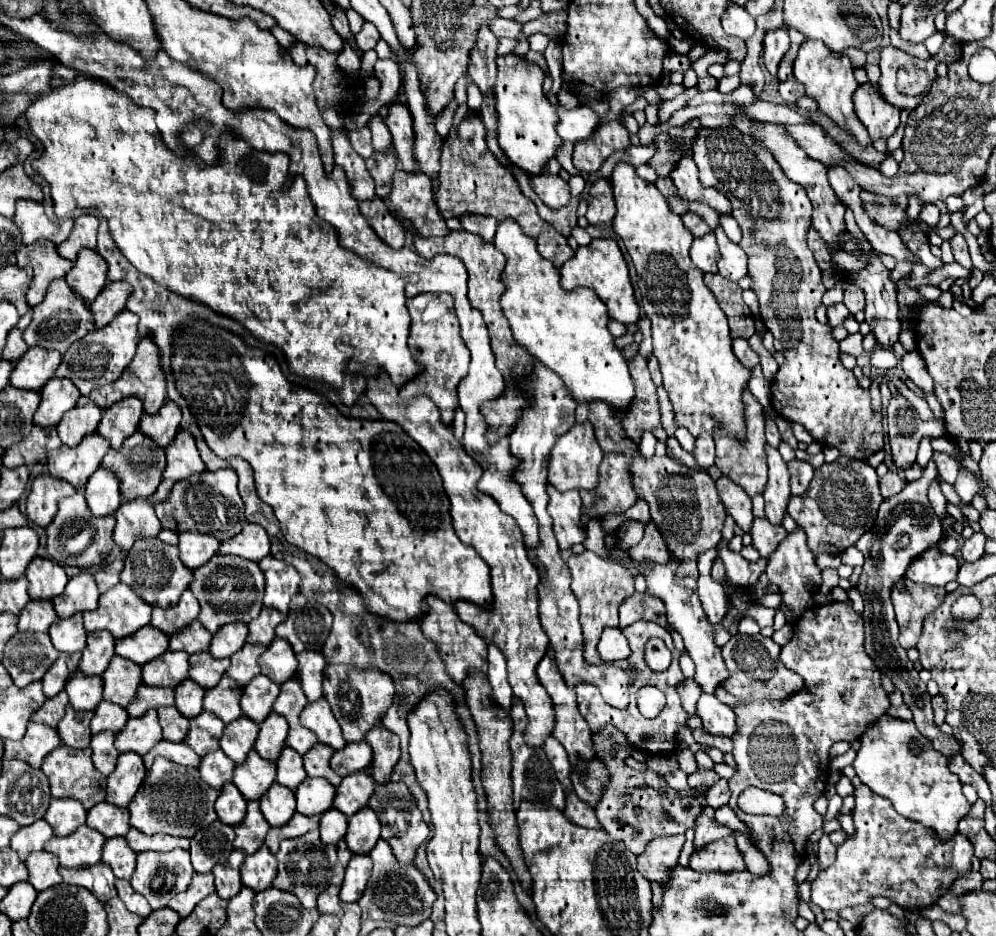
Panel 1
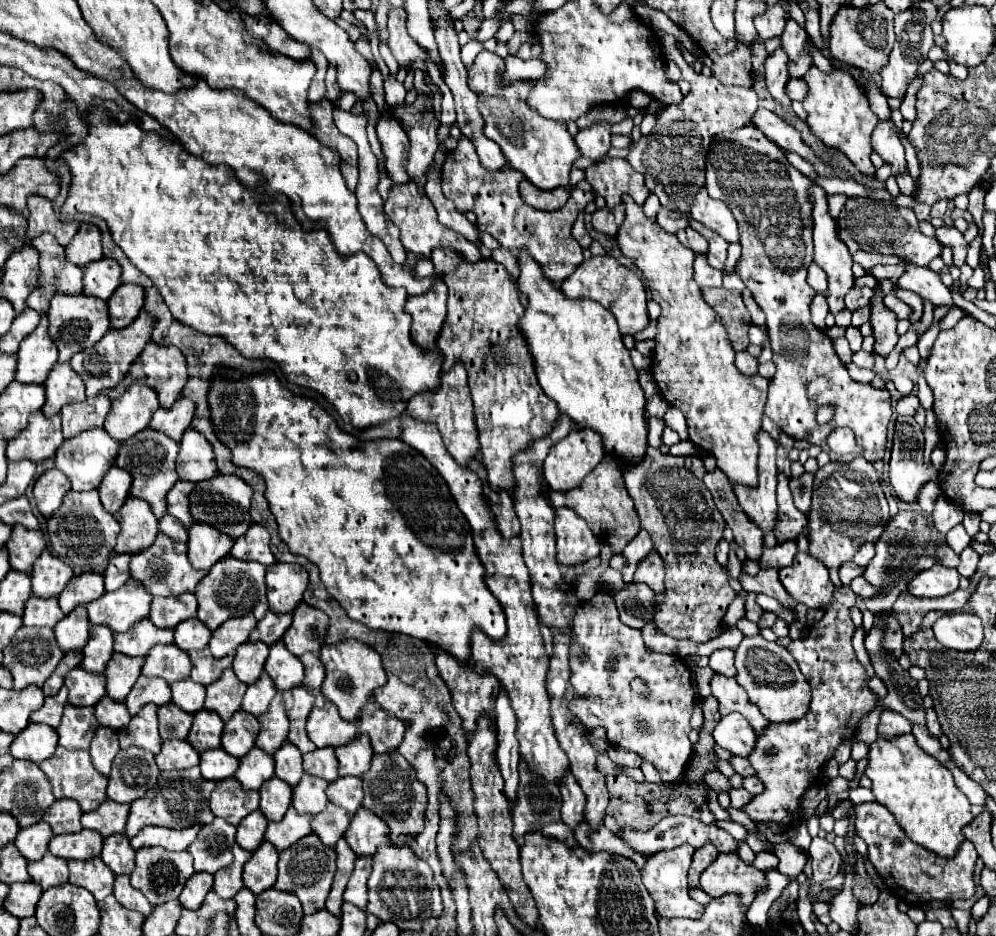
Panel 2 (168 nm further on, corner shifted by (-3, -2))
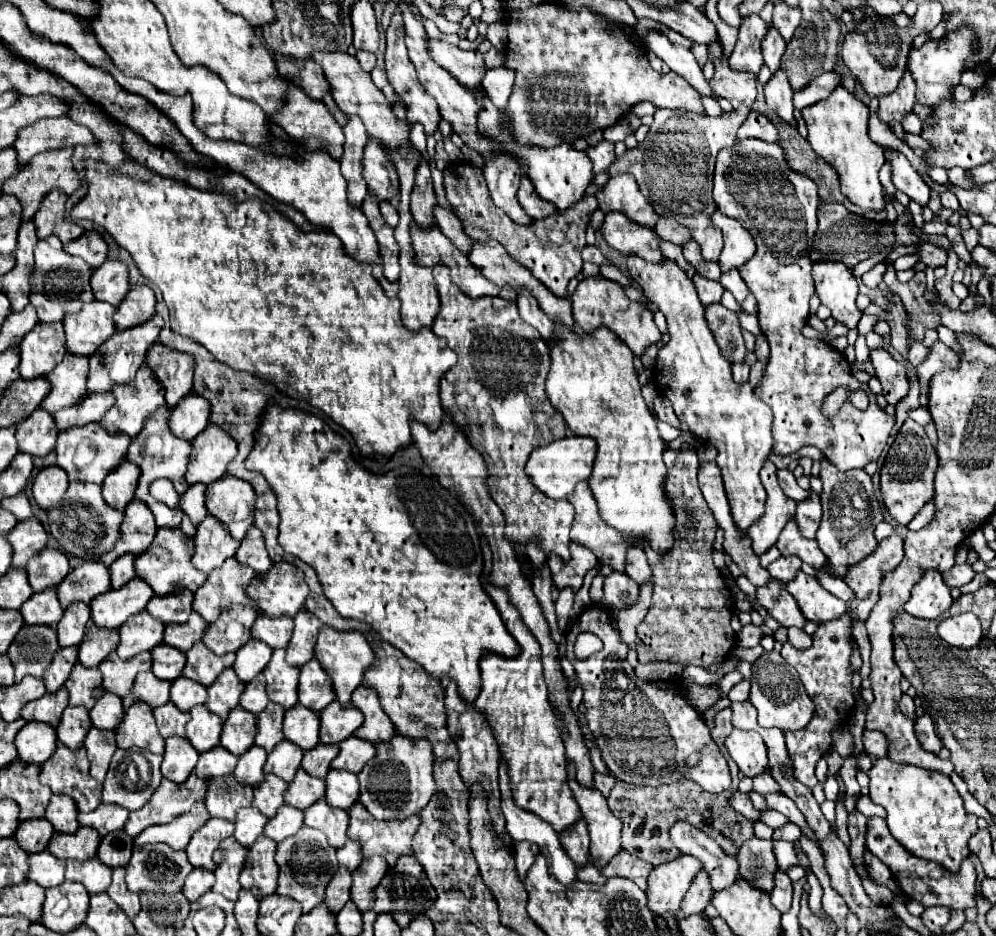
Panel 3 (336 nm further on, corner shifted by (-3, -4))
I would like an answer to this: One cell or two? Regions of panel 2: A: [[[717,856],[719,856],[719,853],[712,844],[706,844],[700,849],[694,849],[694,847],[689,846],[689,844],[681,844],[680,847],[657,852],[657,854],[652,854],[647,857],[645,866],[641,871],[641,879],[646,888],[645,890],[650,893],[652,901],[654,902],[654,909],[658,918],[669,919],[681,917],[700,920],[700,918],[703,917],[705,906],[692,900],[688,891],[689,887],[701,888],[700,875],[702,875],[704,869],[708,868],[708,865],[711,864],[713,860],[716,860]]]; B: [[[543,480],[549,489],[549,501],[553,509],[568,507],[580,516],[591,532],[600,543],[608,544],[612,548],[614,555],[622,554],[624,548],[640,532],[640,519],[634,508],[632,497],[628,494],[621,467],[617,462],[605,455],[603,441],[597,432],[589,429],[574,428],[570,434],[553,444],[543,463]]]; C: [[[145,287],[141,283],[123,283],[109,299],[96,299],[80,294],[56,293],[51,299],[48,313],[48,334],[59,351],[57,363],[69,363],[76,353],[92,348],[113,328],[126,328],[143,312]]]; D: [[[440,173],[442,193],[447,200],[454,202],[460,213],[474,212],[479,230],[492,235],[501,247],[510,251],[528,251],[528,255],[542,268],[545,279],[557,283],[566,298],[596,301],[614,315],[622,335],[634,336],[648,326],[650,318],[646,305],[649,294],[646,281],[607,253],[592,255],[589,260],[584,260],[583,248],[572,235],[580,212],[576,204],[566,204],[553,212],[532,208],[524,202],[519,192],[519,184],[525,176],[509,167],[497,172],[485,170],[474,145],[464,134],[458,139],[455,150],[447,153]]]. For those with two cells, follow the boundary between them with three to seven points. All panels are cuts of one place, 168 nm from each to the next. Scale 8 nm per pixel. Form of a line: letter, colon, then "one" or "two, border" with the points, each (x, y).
A: two, border (695, 849), (686, 877), (689, 886)
B: two, border (605, 455), (576, 487), (563, 492), (557, 490), (549, 491)
C: two, border (107, 301), (108, 318), (112, 328)
D: two, border (583, 259), (572, 273), (559, 285)

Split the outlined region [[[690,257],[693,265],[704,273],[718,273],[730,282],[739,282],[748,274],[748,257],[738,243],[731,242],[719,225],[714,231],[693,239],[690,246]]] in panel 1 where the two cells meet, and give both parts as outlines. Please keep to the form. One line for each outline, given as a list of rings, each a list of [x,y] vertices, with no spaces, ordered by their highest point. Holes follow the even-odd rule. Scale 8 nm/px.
[[[719,225],[714,230],[714,237],[717,239],[718,253],[718,274],[729,279],[730,282],[739,282],[748,274],[748,257],[738,243],[731,242]]]
[[[714,231],[693,239],[692,246],[690,246],[690,257],[698,270],[704,273],[718,273],[720,254]]]

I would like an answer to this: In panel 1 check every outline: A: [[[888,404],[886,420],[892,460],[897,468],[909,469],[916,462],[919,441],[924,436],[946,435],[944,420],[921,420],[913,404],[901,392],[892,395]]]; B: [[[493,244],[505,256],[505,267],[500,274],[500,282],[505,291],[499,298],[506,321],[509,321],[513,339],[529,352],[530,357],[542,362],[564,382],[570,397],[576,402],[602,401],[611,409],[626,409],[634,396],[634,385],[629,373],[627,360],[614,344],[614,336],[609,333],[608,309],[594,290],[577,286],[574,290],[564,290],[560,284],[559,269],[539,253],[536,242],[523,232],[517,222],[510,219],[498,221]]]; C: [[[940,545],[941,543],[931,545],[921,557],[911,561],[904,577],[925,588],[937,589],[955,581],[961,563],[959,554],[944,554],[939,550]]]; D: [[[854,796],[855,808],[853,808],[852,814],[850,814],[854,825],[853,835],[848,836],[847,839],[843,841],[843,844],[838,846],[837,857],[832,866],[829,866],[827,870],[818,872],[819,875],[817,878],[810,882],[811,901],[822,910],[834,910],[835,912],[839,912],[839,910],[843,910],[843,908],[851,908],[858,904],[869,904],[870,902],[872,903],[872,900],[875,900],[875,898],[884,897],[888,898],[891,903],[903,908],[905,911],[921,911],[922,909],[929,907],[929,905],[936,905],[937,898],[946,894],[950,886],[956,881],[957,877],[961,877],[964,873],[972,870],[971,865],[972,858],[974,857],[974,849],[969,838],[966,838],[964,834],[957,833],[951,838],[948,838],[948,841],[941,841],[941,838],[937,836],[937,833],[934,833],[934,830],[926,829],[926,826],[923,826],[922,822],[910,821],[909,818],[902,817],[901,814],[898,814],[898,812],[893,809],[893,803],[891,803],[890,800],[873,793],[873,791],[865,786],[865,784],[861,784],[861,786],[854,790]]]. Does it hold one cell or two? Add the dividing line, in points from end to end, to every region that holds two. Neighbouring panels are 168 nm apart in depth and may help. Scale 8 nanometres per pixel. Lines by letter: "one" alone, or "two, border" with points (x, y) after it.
A: one
B: one
C: one
D: one

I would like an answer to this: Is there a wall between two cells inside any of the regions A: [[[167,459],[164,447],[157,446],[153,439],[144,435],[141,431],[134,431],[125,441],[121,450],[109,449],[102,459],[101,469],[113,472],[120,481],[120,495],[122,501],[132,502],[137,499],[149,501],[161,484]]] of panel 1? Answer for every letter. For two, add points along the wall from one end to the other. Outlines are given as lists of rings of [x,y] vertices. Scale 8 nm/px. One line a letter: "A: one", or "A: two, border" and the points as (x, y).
A: one

